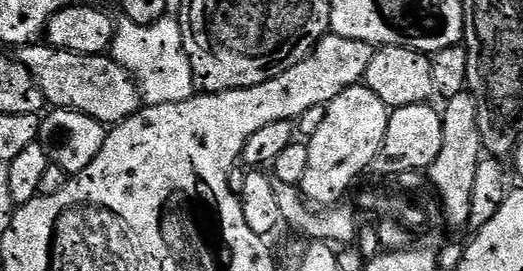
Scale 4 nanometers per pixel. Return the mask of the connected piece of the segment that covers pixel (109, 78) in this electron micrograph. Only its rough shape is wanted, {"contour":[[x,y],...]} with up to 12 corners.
{"contour":[[31,45],[20,58],[51,108],[104,125],[143,106],[109,54]]}

